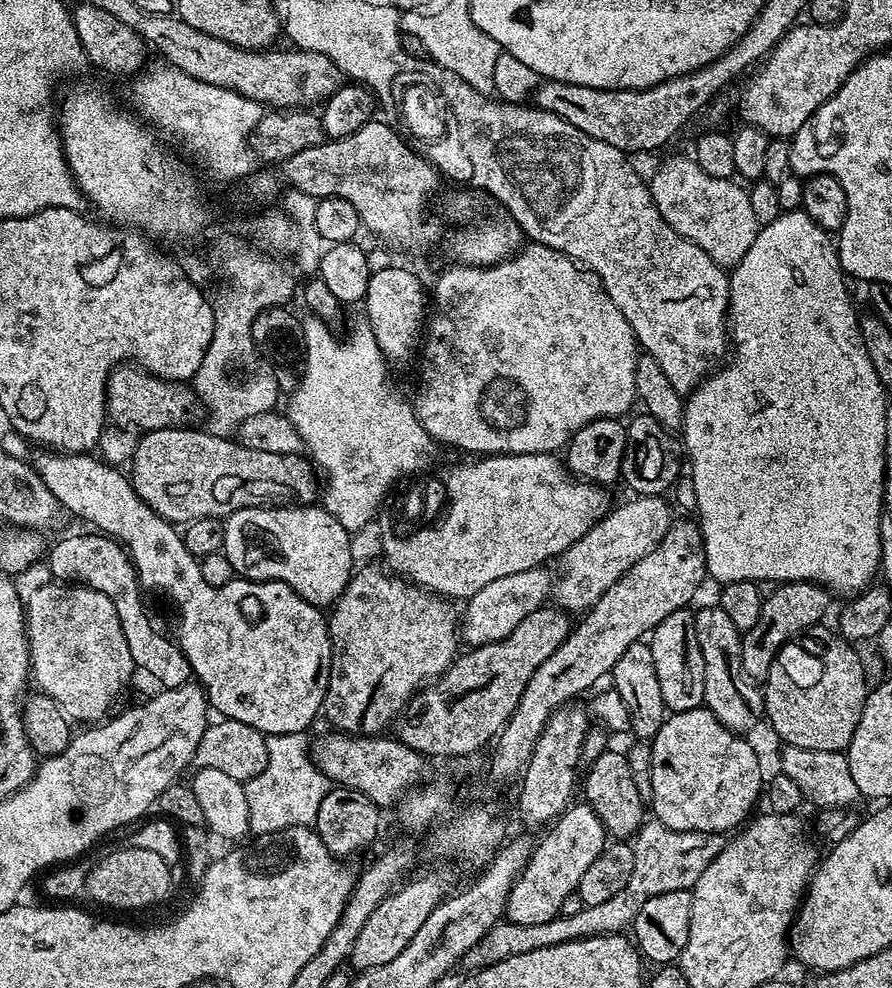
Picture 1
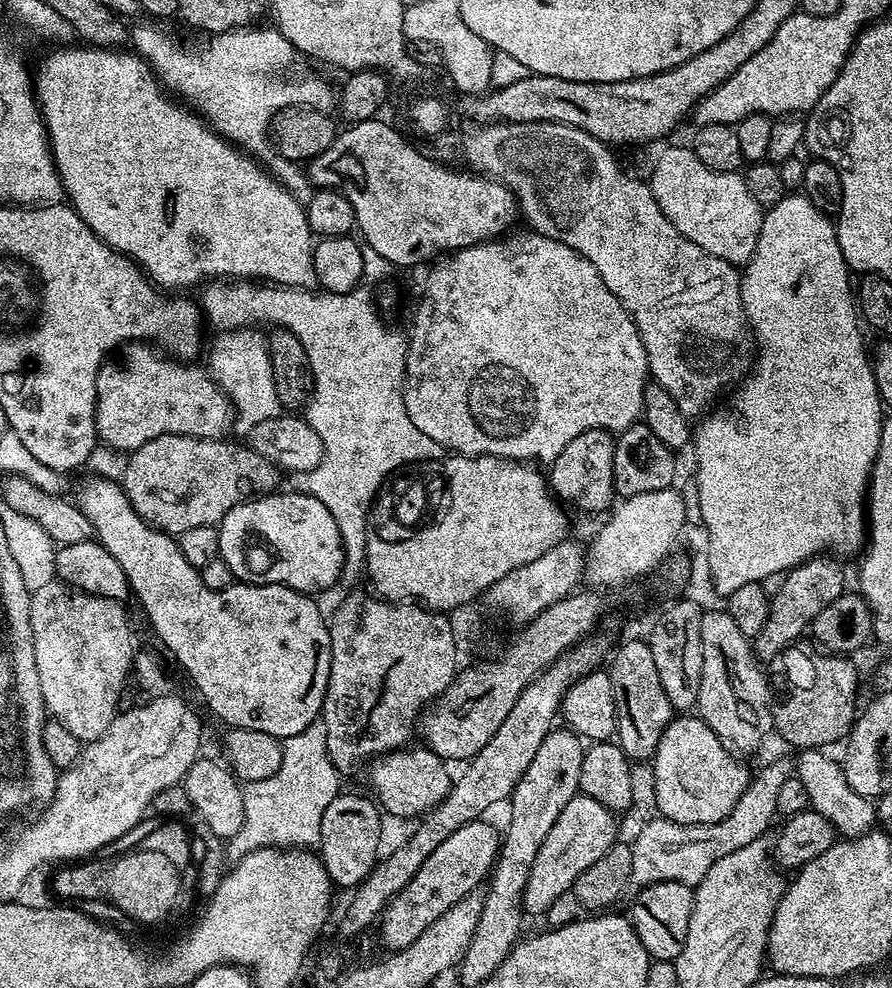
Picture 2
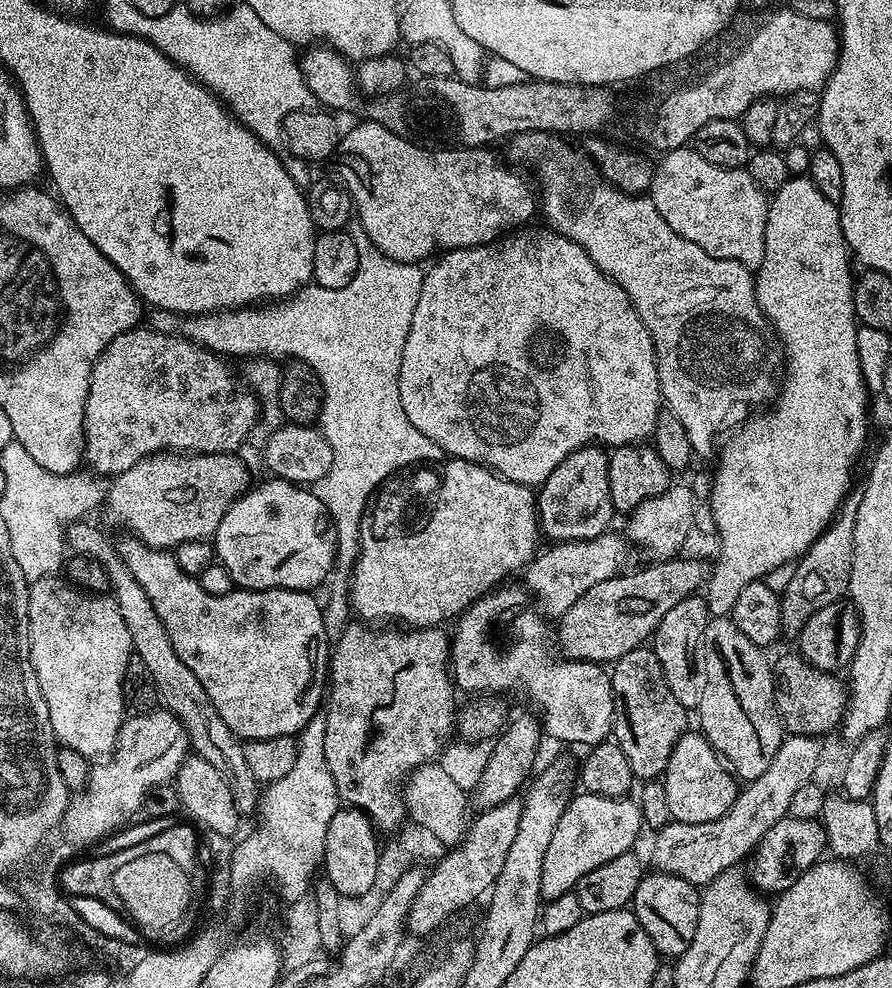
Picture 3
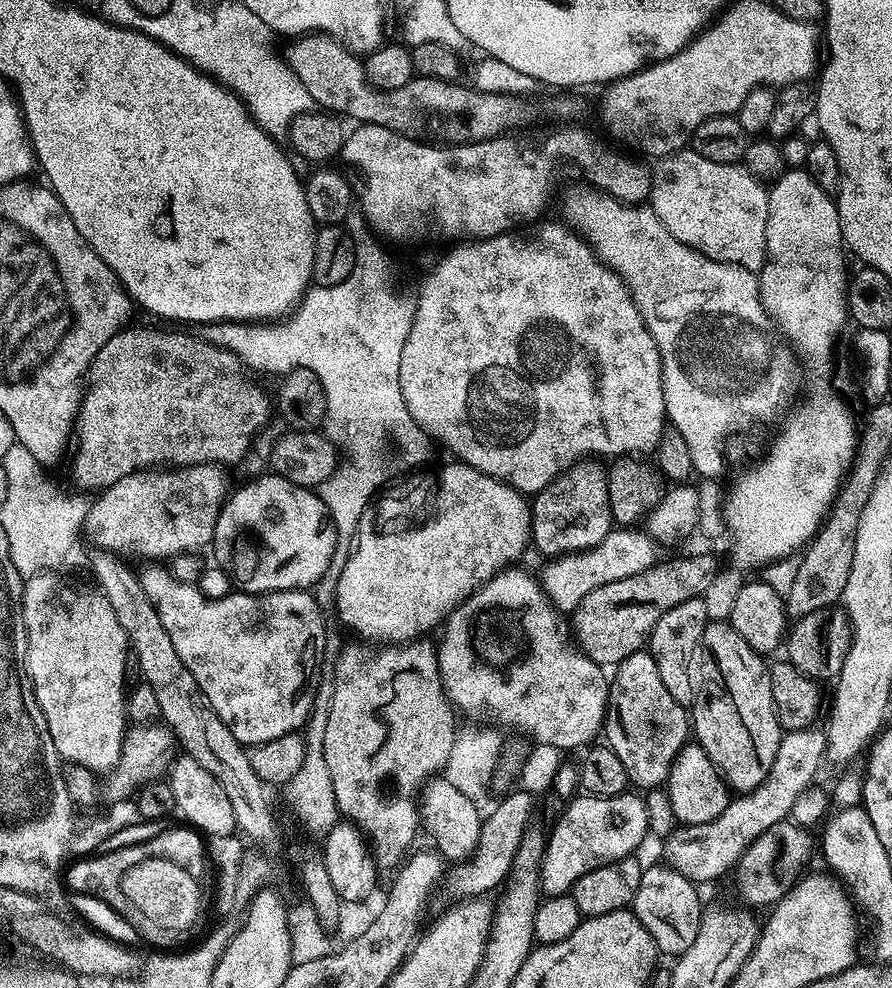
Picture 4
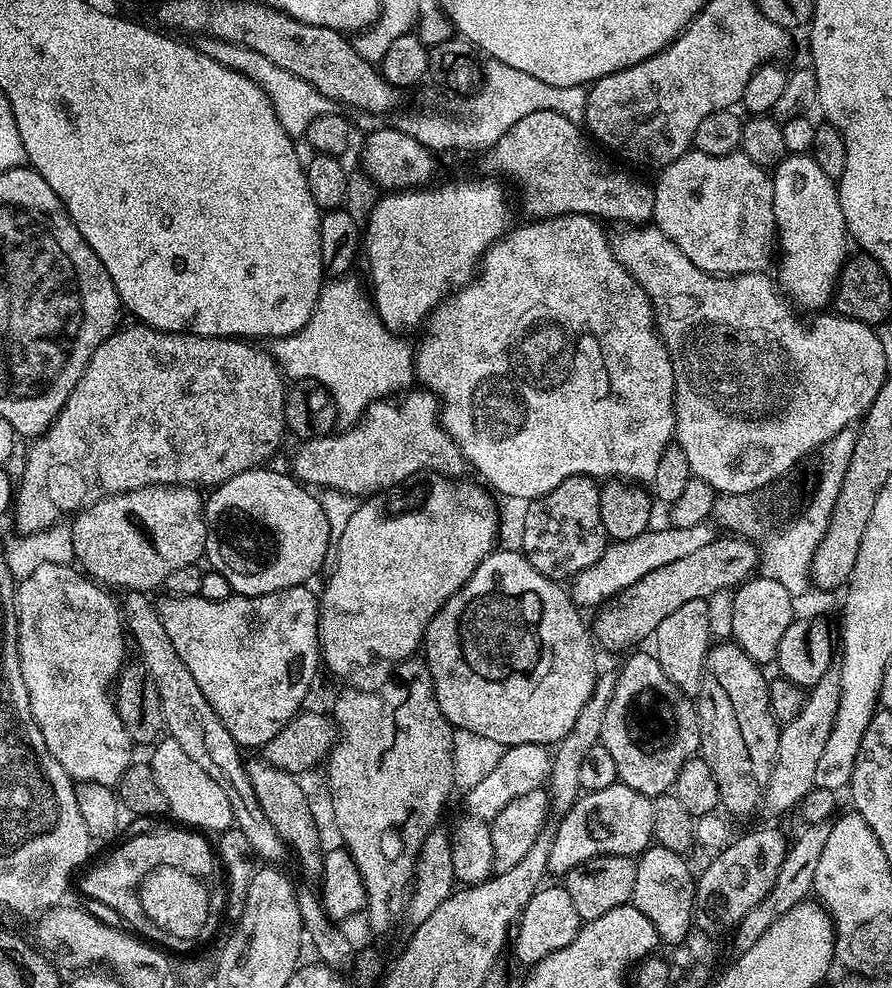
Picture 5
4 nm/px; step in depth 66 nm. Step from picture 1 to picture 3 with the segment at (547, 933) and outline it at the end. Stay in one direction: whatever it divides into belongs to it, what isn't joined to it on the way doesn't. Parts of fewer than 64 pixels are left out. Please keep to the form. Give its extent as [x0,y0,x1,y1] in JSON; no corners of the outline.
[652,735,821,886]

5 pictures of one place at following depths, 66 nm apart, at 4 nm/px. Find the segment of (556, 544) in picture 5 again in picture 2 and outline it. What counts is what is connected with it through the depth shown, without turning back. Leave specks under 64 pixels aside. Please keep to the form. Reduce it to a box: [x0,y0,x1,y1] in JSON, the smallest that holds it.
[546,428,617,513]

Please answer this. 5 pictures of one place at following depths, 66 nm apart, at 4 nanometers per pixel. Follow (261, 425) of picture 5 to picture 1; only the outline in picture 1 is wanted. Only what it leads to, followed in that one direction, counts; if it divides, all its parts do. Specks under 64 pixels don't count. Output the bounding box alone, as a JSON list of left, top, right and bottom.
[106,362,202,432]

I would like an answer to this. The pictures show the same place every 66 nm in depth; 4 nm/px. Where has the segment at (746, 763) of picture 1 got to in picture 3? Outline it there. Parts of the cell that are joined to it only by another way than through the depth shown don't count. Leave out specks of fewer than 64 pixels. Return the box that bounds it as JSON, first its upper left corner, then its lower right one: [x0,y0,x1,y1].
[662,730,738,824]

